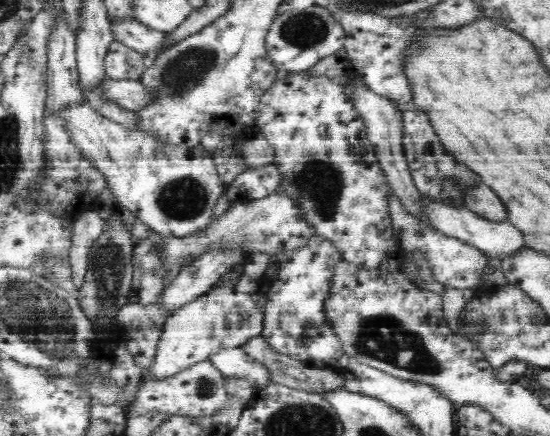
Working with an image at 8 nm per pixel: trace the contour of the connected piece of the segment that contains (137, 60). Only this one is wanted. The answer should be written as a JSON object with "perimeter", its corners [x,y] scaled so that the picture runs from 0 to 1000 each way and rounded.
{"perimeter":[[[209,92],[191,131],[191,158],[202,183],[255,183],[269,161],[265,131],[235,106]]]}

